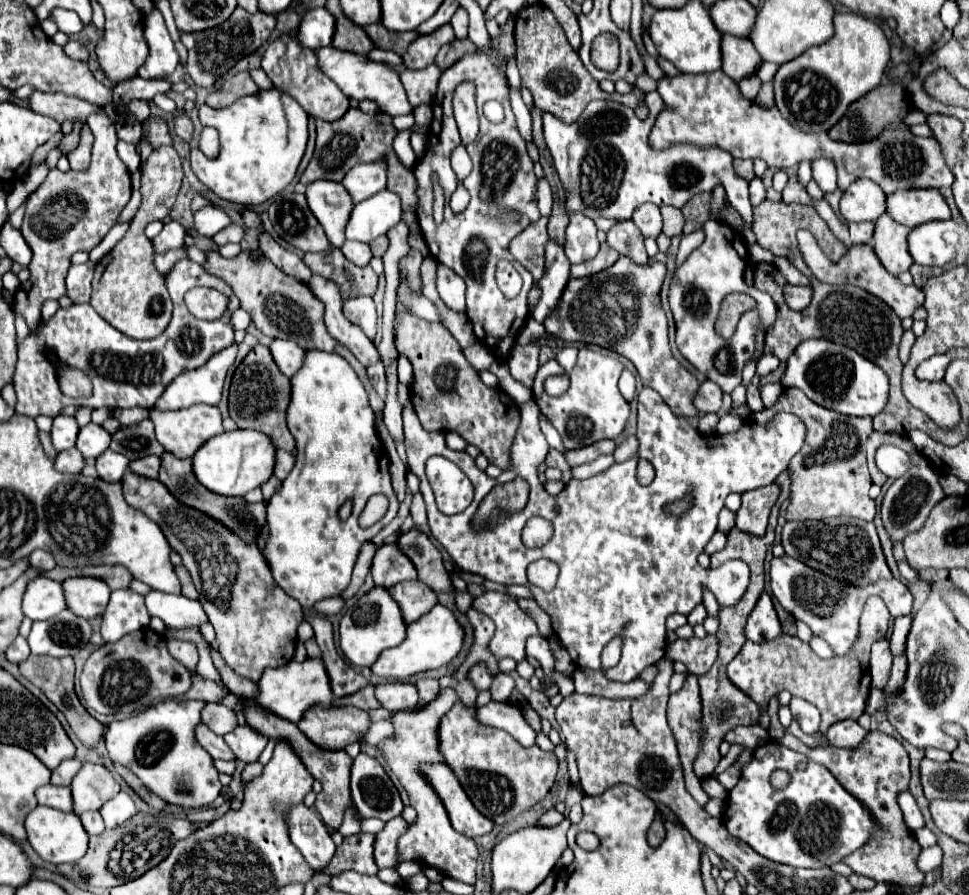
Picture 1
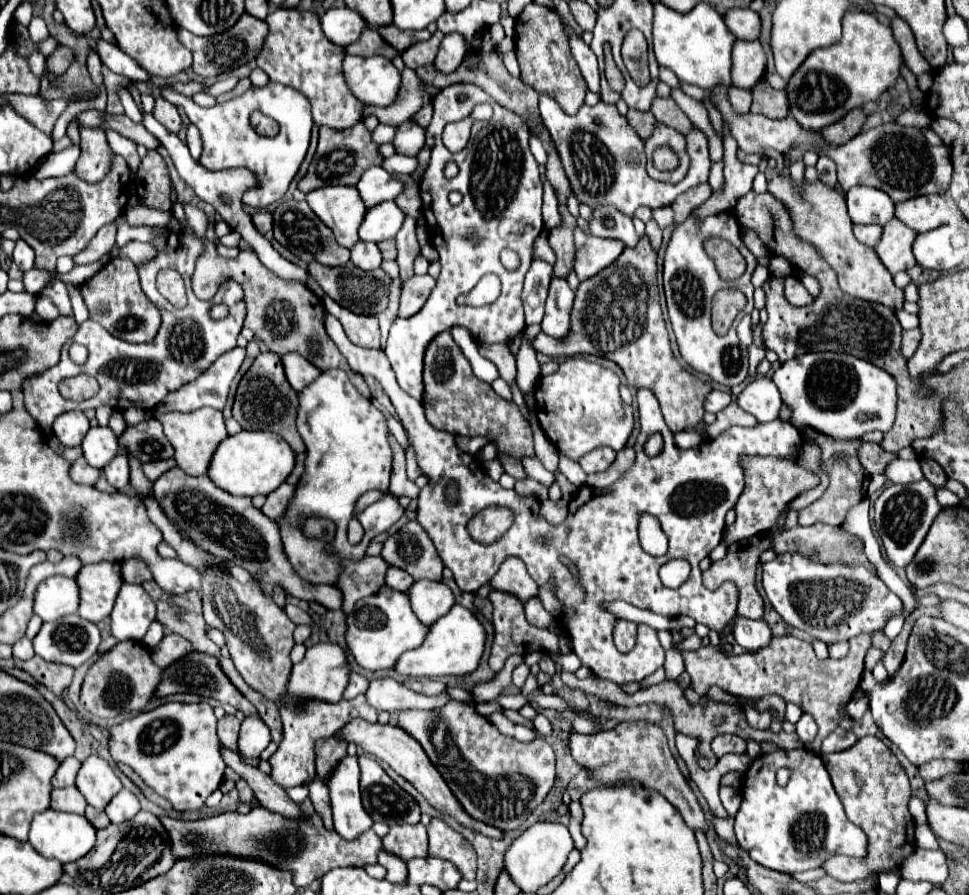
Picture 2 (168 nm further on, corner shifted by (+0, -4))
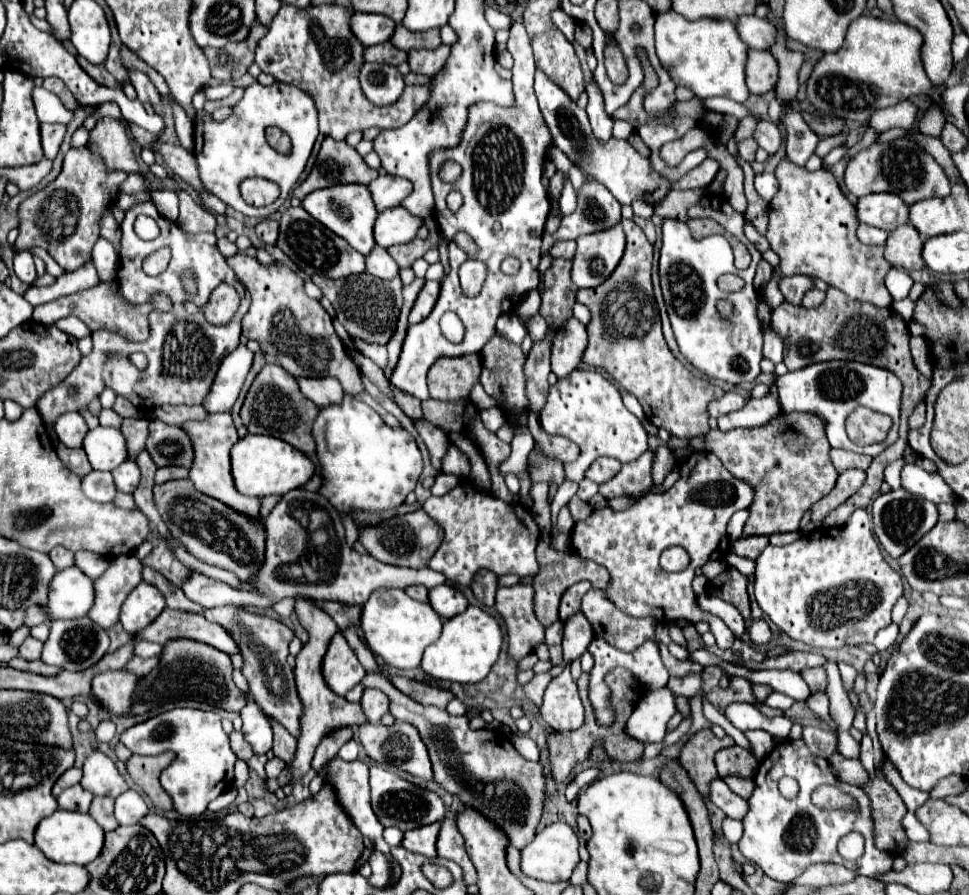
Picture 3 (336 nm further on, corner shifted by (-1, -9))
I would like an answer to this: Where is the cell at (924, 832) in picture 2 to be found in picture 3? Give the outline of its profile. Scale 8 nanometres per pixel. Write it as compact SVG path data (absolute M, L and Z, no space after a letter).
M906 813L902 819L902 827L912 841L928 841L928 831L922 827L922 823L916 819L914 813Z

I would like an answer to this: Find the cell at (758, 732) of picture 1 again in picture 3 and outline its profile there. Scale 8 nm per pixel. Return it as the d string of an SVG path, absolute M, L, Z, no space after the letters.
M734 745L734 747L728 747L728 749L716 753L716 767L718 767L718 775L722 779L728 775L754 777L756 769L758 769L758 761L752 757L750 751Z

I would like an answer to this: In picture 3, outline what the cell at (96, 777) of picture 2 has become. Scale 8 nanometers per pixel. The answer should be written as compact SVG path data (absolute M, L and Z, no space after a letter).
M94 751L86 757L84 777L80 785L84 785L84 789L92 791L96 797L108 795L116 799L120 793L128 791L128 785L124 777L118 773L114 761L108 755L104 755L102 751Z

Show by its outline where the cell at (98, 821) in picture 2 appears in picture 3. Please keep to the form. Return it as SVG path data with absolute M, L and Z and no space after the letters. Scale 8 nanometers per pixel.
M94 797L90 815L102 825L104 831L112 831L118 827L118 821L114 817L114 799L110 797Z

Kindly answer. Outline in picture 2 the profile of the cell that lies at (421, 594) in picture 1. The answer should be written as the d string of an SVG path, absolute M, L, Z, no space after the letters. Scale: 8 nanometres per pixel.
M419 580L409 588L407 596L411 600L411 608L415 616L425 626L431 626L437 618L447 614L455 604L453 592L443 582Z

